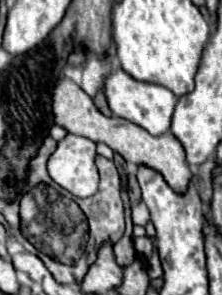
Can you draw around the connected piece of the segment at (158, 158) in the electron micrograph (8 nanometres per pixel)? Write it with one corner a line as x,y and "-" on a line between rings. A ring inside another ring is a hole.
61,77
59,85
55,85
55,93
53,93
53,113
55,113
55,123
65,127
69,133
87,137
95,143
105,143
109,145
113,151
117,151
123,159
133,161
135,165
147,165
155,171
159,171
165,181
179,193
185,191
187,183
193,179
193,173
185,161
185,153
183,147
179,145
179,141
175,141
175,137
171,137
171,133
153,137
149,135
145,129
141,129
139,125
121,119
121,117
105,117
103,113
99,113
99,109
95,109
91,97
71,79

